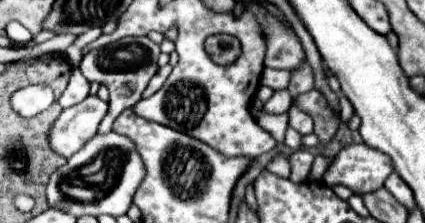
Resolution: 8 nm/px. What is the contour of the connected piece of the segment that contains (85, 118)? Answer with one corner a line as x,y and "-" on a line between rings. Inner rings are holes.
88,95
82,103
64,109
50,131
50,145
62,157
74,155
90,137
96,135
100,121
108,111
108,103
98,95

